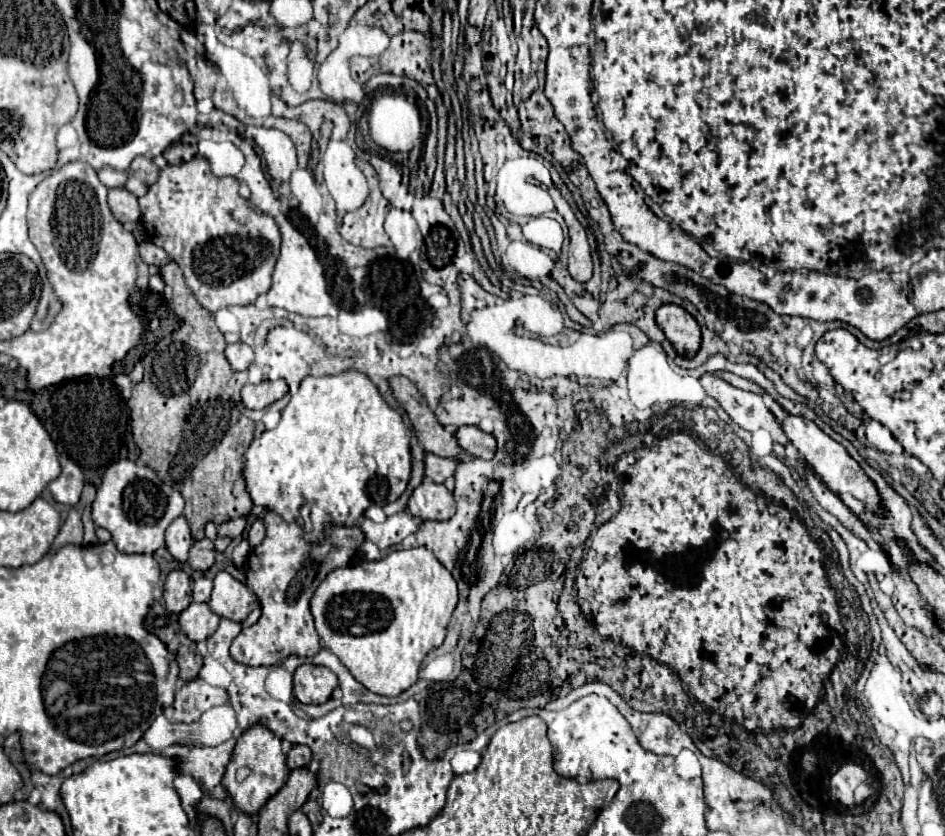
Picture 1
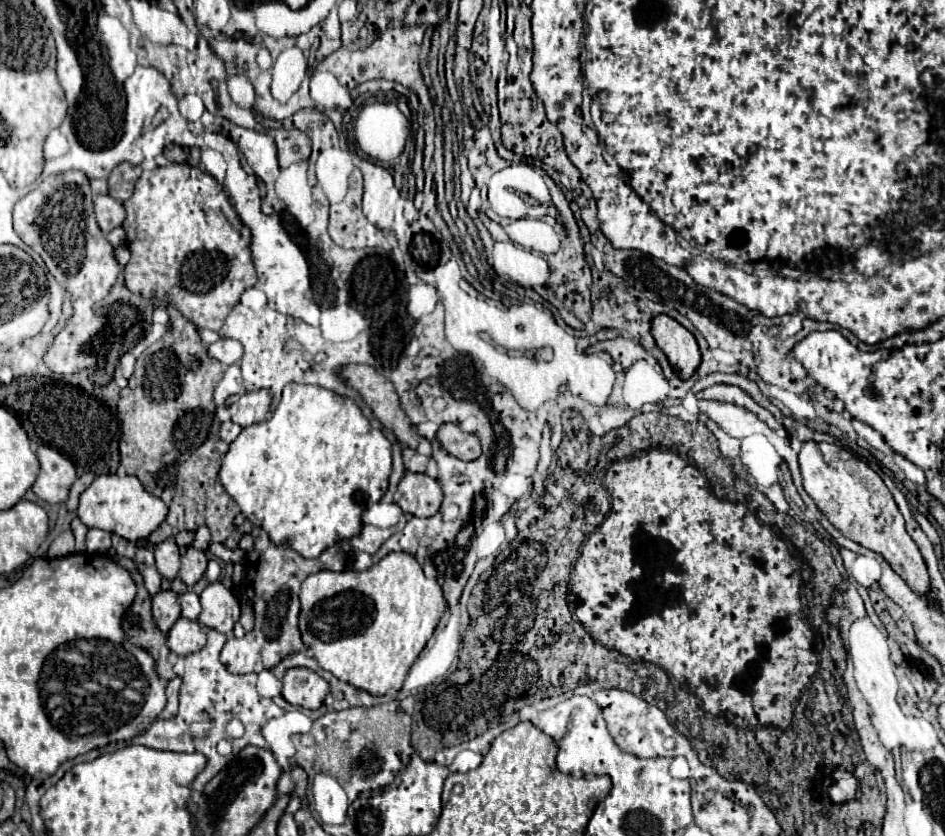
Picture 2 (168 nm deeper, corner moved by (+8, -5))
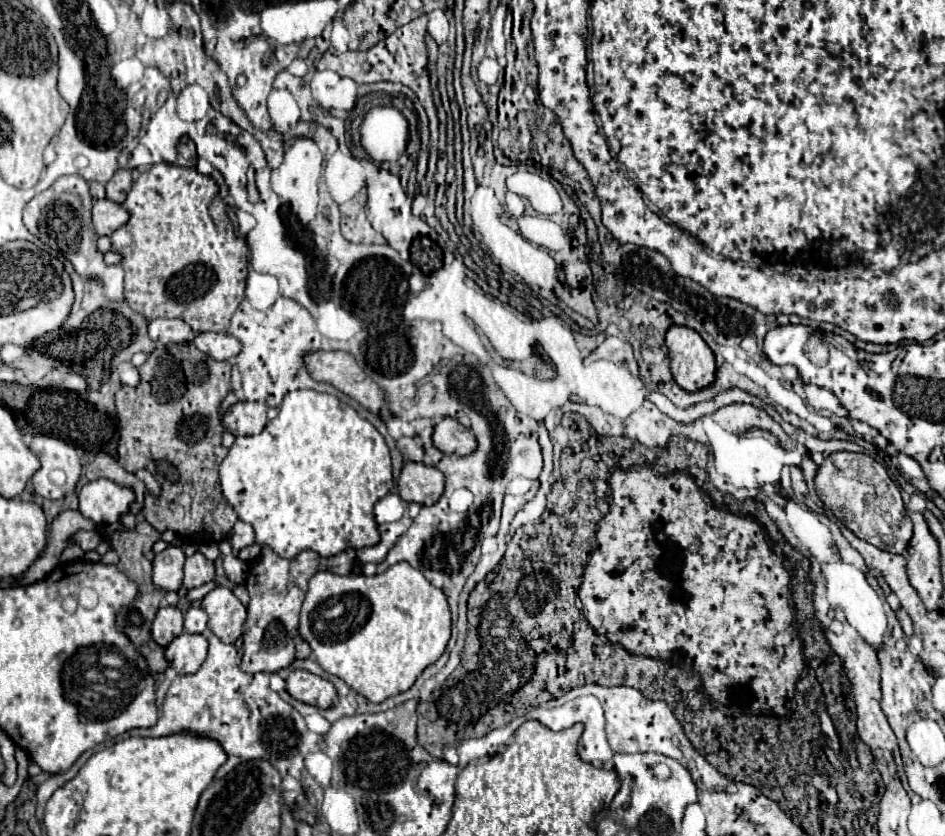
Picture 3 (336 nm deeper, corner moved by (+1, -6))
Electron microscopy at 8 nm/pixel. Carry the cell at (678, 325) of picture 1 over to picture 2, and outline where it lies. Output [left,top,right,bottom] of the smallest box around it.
[651,315,701,379]

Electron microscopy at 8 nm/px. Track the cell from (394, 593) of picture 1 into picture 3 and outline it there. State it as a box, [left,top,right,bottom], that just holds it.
[298,562,450,702]

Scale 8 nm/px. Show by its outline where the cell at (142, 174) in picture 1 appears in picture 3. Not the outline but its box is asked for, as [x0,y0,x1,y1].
[106,170,132,202]

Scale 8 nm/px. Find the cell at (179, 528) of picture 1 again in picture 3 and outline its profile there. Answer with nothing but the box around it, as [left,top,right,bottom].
[152,546,184,590]

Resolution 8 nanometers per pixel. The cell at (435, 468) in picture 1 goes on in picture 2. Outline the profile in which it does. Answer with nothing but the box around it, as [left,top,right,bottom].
[403,447,429,473]

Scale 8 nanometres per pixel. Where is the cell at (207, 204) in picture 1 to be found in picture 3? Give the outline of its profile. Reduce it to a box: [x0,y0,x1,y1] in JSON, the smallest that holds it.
[110,162,250,332]

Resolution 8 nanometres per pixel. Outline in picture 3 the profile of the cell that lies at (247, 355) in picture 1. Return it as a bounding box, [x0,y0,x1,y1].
[194,332,242,360]

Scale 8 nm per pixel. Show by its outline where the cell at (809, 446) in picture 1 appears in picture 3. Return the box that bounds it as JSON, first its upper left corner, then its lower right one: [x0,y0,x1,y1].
[814,452,912,554]

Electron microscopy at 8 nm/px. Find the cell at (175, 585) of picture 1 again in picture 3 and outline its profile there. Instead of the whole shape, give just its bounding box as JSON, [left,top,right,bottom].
[152,606,184,648]

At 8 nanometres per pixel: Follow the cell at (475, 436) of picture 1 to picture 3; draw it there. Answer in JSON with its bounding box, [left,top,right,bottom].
[434,418,478,456]

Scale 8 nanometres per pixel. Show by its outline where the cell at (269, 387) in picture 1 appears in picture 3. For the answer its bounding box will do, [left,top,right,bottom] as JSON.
[224,402,268,436]

